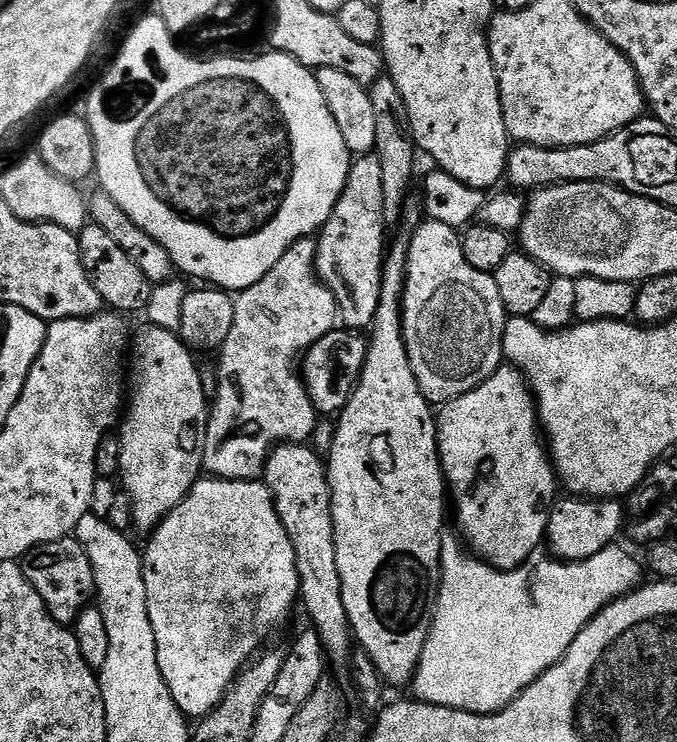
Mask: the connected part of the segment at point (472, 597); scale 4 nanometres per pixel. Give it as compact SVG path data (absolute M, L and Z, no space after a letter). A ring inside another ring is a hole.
M448 534L445 535L444 541L442 542L442 554L440 555L440 591L436 598L436 606L432 613L432 628L428 631L428 637L426 638L426 646L422 650L422 654L420 655L420 665L416 667L416 678L414 681L414 689L416 688L416 693L414 693L415 699L417 701L433 704L434 706L446 706L447 708L453 708L454 710L462 710L463 712L479 712L481 714L487 714L490 712L500 712L502 711L510 702L514 702L518 697L520 697L520 693L526 691L533 684L537 678L542 675L546 670L550 670L562 657L566 654L566 650L570 650L570 646L574 642L574 638L578 638L578 634L580 631L586 627L594 617L599 614L599 612L606 607L607 604L613 604L615 600L620 600L623 596L627 596L629 592L636 591L637 588L641 587L642 579L640 580L640 568L642 572L642 564L635 560L634 557L631 556L628 552L615 552L616 550L609 550L607 552L599 552L598 554L594 554L594 558L592 560L577 560L575 561L574 566L570 566L569 561L567 560L557 560L553 558L551 555L545 554L543 551L536 551L530 559L528 559L523 566L520 568L516 568L513 572L500 572L497 568L491 568L489 564L484 563L483 560L480 559L479 556L473 556L471 551L455 535Z

